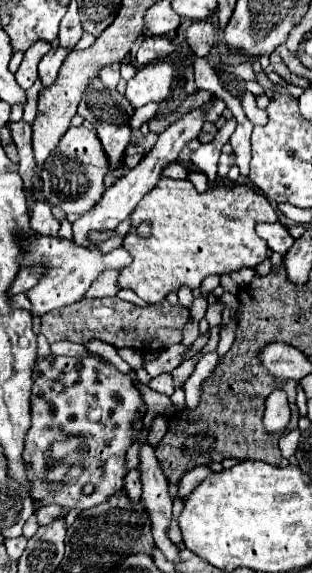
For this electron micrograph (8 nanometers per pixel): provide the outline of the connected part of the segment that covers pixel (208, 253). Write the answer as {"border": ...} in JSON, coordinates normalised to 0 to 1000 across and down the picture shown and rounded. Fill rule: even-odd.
{"border":[[[513,312],[423,372],[423,400],[391,428],[429,455],[385,473],[378,494],[391,504],[429,504],[474,529],[513,529],[538,511],[571,511],[583,497],[635,504],[673,480],[737,480],[776,466],[814,469],[878,442],[821,410],[821,393],[885,386],[878,358],[808,323],[692,319],[667,333],[635,337],[603,312]],[[449,386],[487,389],[474,417],[449,417],[429,407]]]}

